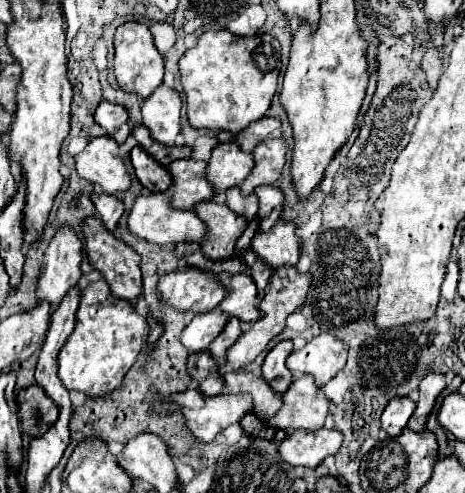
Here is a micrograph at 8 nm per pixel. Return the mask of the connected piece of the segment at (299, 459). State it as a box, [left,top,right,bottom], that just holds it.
[279,429,343,467]

